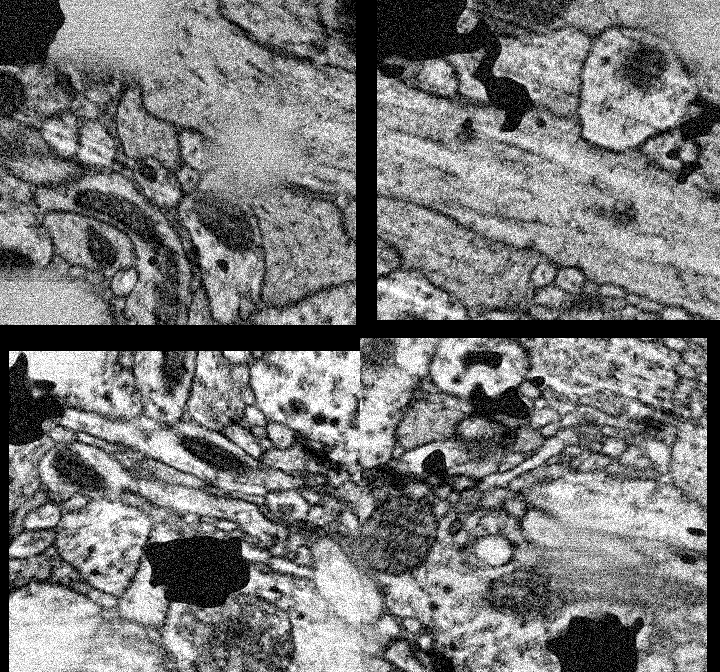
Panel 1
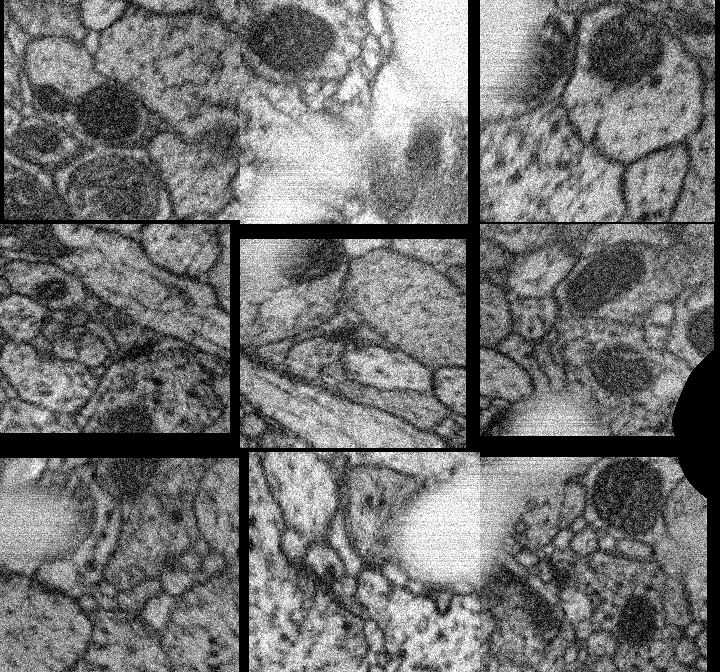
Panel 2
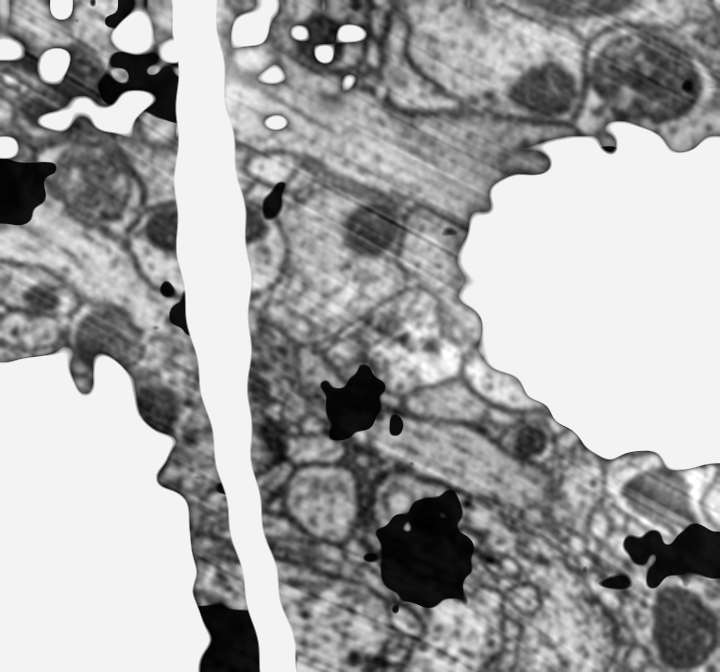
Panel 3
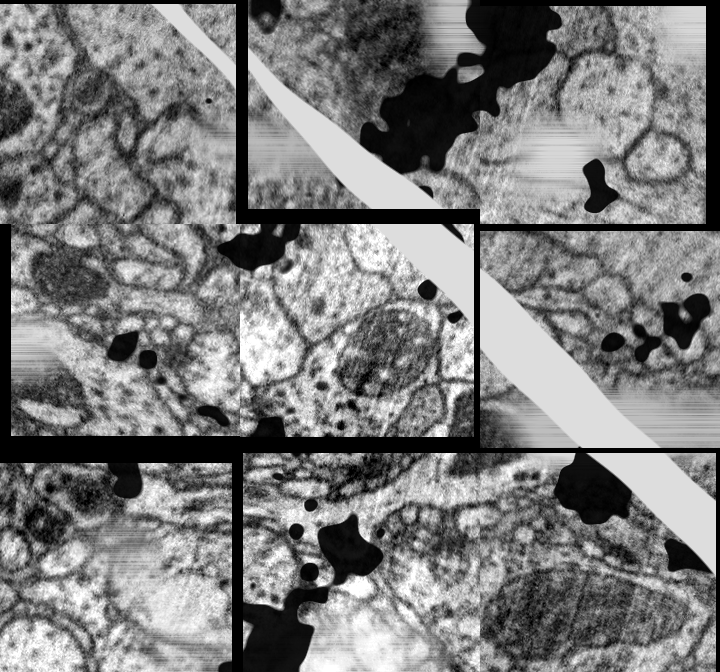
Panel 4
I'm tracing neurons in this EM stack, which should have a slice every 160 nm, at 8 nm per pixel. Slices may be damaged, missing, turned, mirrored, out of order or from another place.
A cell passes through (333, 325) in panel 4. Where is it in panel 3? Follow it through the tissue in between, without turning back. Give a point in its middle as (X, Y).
(342, 263)

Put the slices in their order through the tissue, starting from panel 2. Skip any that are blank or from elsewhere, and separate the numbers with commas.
2, 3, 1, 4

